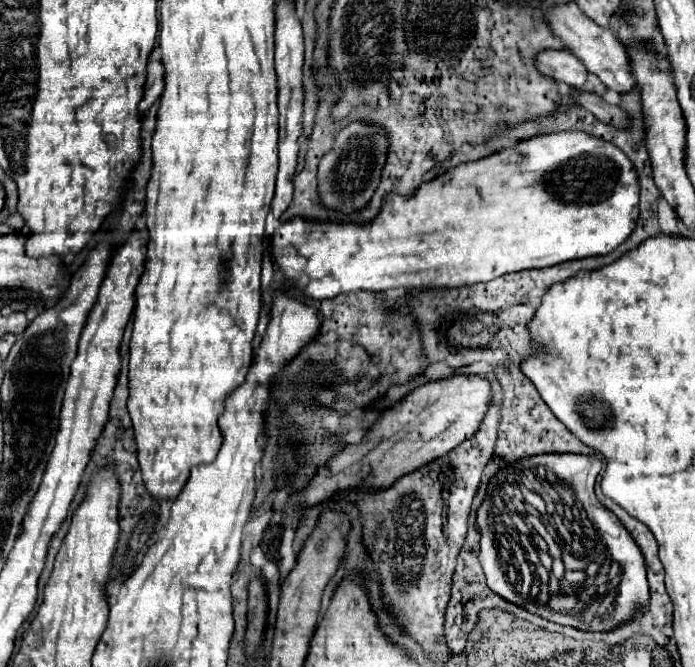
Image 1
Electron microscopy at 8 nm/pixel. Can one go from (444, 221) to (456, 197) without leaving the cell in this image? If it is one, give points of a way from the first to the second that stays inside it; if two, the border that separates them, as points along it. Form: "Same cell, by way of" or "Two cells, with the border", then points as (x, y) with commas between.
Same cell, by way of (448, 207)

